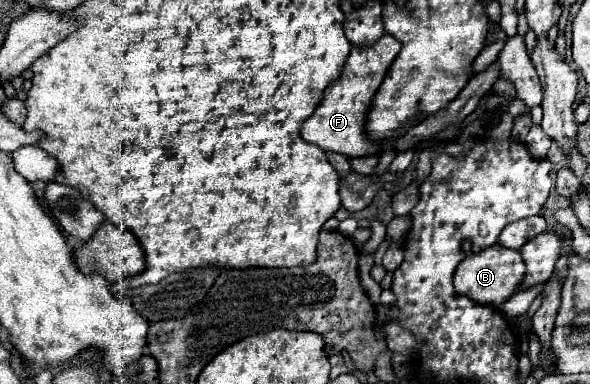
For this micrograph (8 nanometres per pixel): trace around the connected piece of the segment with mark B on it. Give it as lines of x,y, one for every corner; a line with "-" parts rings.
496,243
492,247
486,247
480,253
468,255
464,261
460,261
460,265
456,267
456,273
454,273
454,289
456,289
456,293
466,295
466,297
474,299
476,303
484,303
488,307
500,307
512,293
518,291
524,271
526,271
526,267
520,257
520,251
508,249
508,247
502,247

